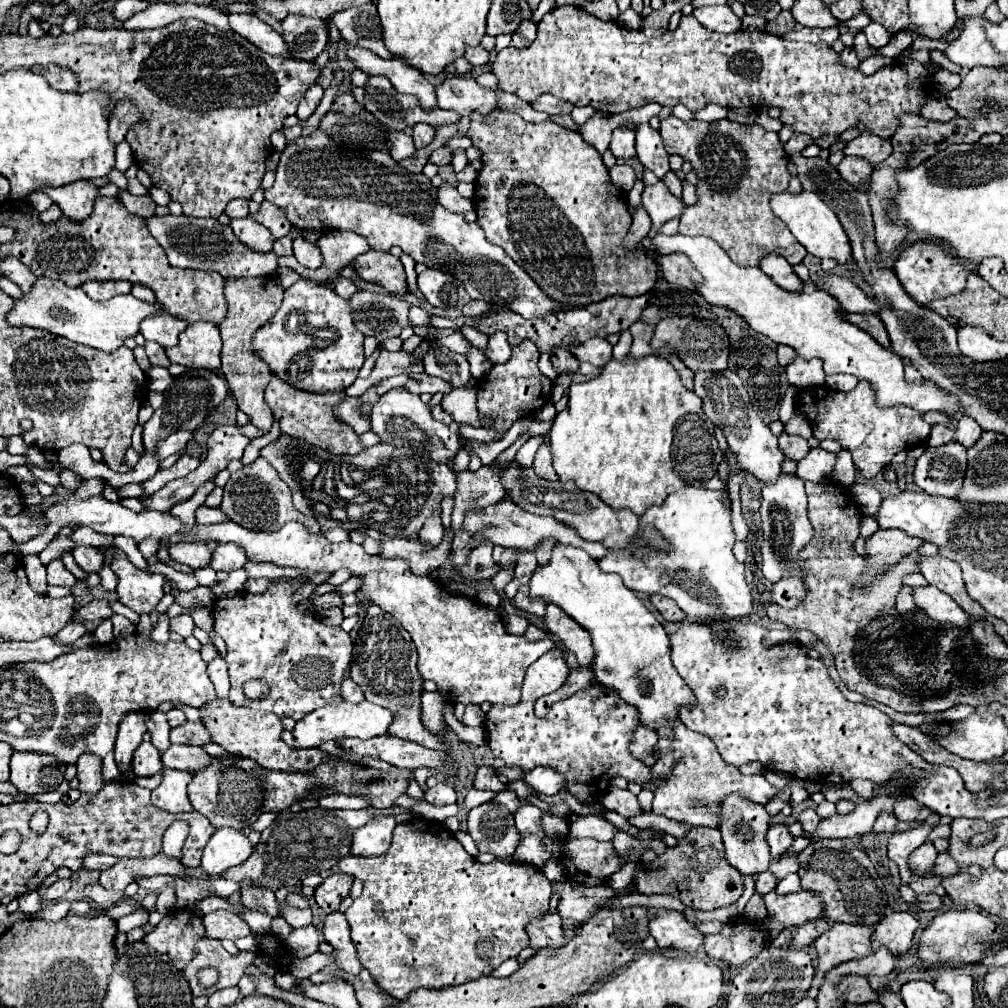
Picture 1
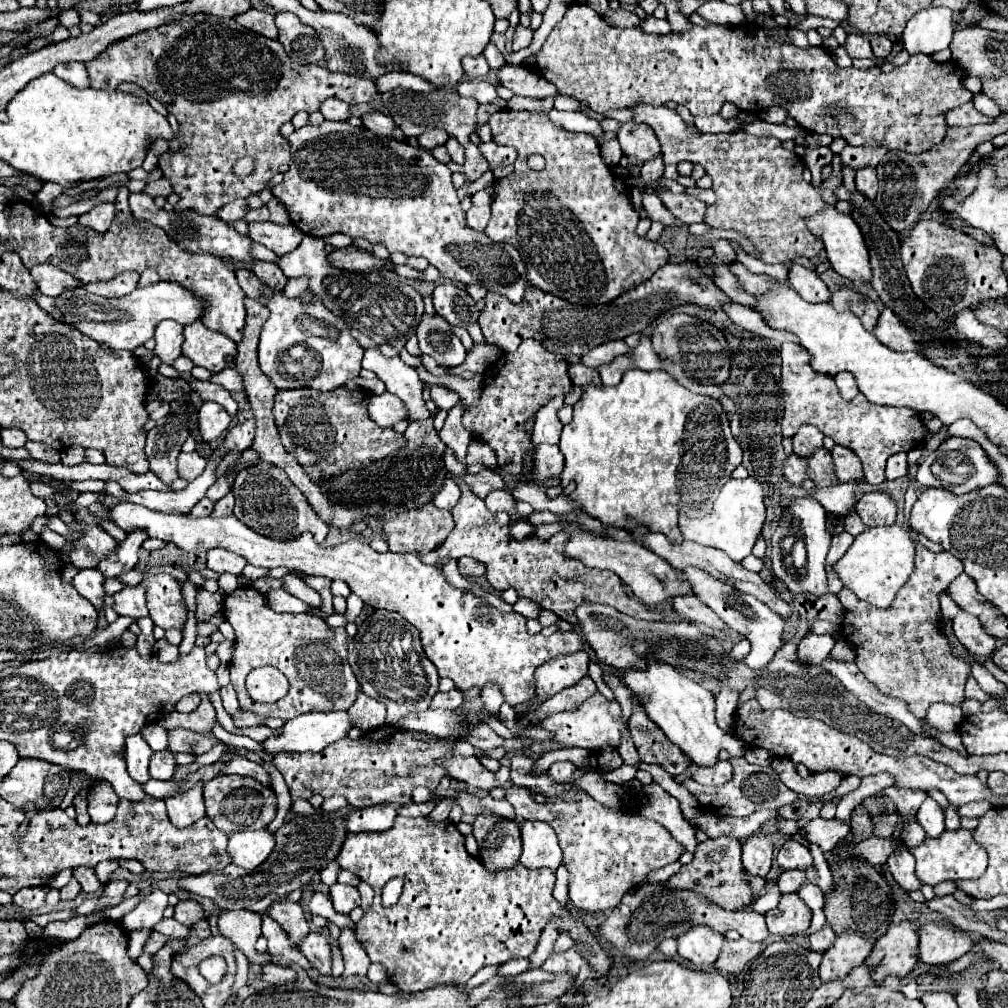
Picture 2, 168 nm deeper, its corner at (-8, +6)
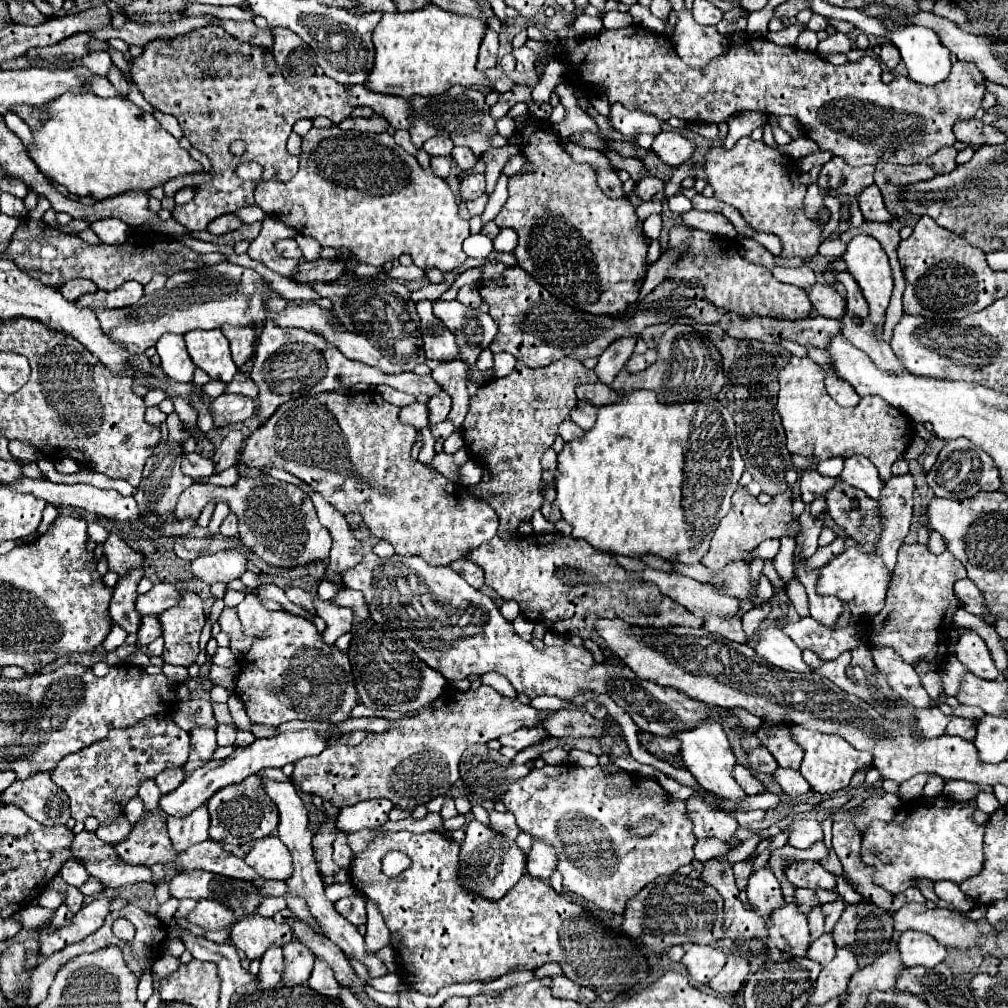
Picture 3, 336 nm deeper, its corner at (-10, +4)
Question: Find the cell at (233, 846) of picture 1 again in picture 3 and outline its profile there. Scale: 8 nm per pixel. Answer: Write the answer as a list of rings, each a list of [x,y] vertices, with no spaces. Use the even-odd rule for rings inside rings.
[[[267,836],[255,842],[255,848],[245,856],[245,862],[267,880],[287,880],[293,872],[291,852],[277,836]]]

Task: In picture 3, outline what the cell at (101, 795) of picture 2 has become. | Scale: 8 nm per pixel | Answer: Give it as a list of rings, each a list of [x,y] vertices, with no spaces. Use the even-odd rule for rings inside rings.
[[[119,816],[113,824],[107,826],[99,826],[99,830],[95,832],[99,840],[103,840],[105,844],[119,844],[119,840],[125,840],[127,834],[131,832],[131,824],[125,816]]]

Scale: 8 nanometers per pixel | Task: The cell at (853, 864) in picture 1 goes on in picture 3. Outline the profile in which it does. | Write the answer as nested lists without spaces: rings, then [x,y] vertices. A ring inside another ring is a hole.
[[[863,902],[863,904],[847,904],[845,906],[845,912],[841,914],[835,930],[833,930],[833,940],[837,944],[837,948],[843,948],[843,946],[849,946],[855,954],[857,954],[857,960],[859,960],[859,968],[867,966],[867,964],[873,964],[883,952],[887,952],[891,940],[893,940],[893,922],[891,922],[891,914],[877,908],[875,904],[871,902]]]

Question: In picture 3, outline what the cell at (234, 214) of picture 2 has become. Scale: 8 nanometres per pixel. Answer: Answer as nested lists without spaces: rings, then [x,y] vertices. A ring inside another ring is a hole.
[[[227,214],[227,216],[219,216],[219,218],[215,218],[215,220],[207,226],[207,230],[209,230],[211,234],[221,236],[221,234],[227,234],[227,232],[237,230],[241,224],[243,224],[243,222],[241,222],[235,214]]]

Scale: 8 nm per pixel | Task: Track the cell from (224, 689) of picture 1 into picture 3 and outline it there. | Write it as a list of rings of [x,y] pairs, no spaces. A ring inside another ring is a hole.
[[[219,724],[217,728],[217,744],[219,746],[233,746],[235,744],[235,730],[227,724]]]

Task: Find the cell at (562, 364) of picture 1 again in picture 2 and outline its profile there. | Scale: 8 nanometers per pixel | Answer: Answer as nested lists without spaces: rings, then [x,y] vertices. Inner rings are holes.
[[[569,364],[569,376],[575,386],[587,386],[587,384],[601,384],[599,372],[585,366],[585,364]]]

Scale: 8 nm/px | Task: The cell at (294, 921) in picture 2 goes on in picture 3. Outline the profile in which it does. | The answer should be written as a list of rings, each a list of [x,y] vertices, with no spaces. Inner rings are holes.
[[[297,938],[291,944],[283,946],[283,980],[279,982],[281,986],[301,986],[309,980],[315,956],[309,952],[305,944],[301,944]]]

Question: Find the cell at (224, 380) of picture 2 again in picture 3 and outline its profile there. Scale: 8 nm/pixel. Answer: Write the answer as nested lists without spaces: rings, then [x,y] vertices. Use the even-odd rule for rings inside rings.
[[[241,372],[235,374],[235,378],[227,384],[227,392],[235,392],[235,394],[247,394],[251,398],[259,396],[259,388],[257,384],[251,380],[251,376],[241,376]]]

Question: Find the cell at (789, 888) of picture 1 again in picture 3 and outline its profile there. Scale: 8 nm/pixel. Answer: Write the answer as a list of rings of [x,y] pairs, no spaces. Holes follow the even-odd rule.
[[[821,906],[813,908],[807,916],[809,920],[809,932],[811,932],[811,940],[817,940],[821,934],[823,934],[823,912],[821,912]]]

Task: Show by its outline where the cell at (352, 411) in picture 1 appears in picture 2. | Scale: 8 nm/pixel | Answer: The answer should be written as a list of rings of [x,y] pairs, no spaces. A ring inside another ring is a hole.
[[[389,392],[383,394],[373,394],[369,398],[369,418],[373,418],[373,422],[381,428],[385,426],[393,426],[399,420],[405,420],[405,406],[401,404],[401,400]]]

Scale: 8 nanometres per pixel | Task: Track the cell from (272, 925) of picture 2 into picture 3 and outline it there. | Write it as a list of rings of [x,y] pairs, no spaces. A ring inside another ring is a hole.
[[[271,946],[261,960],[261,970],[257,976],[257,990],[275,988],[281,976],[283,976],[283,952],[281,948]]]

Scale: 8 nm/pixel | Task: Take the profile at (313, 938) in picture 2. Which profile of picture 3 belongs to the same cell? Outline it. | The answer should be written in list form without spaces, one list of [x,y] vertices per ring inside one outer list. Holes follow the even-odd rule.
[[[321,958],[315,960],[315,968],[313,968],[313,974],[309,978],[309,988],[323,994],[323,996],[333,998],[335,1002],[341,1002],[341,998],[339,998],[341,986],[337,984],[337,980],[333,976],[333,970]]]

